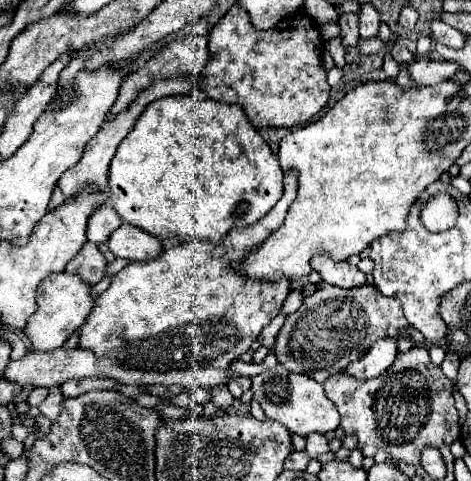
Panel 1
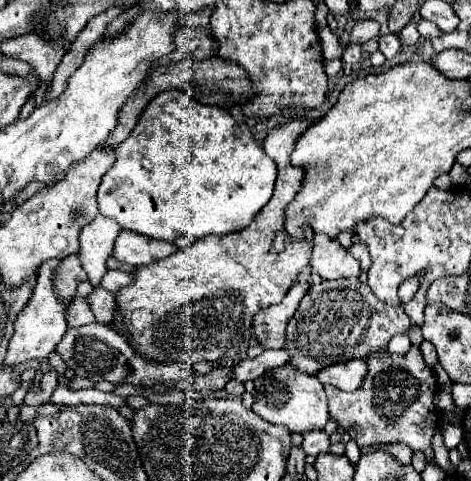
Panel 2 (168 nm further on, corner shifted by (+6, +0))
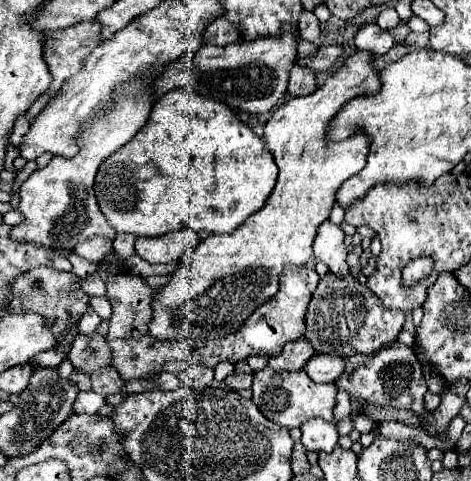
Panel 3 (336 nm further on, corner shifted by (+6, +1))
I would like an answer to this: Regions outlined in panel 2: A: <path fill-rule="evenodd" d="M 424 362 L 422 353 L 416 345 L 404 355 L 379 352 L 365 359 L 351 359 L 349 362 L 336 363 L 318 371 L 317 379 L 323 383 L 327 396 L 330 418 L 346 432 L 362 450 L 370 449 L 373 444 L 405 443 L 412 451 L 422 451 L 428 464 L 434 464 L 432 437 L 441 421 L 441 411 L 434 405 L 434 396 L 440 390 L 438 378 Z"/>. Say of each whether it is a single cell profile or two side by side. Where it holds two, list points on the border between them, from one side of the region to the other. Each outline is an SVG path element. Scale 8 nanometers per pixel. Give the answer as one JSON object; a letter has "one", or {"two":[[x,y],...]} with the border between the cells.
{"A":{"two":[[365,359],[367,370],[361,383],[353,390],[341,390],[332,385],[326,387]]}}

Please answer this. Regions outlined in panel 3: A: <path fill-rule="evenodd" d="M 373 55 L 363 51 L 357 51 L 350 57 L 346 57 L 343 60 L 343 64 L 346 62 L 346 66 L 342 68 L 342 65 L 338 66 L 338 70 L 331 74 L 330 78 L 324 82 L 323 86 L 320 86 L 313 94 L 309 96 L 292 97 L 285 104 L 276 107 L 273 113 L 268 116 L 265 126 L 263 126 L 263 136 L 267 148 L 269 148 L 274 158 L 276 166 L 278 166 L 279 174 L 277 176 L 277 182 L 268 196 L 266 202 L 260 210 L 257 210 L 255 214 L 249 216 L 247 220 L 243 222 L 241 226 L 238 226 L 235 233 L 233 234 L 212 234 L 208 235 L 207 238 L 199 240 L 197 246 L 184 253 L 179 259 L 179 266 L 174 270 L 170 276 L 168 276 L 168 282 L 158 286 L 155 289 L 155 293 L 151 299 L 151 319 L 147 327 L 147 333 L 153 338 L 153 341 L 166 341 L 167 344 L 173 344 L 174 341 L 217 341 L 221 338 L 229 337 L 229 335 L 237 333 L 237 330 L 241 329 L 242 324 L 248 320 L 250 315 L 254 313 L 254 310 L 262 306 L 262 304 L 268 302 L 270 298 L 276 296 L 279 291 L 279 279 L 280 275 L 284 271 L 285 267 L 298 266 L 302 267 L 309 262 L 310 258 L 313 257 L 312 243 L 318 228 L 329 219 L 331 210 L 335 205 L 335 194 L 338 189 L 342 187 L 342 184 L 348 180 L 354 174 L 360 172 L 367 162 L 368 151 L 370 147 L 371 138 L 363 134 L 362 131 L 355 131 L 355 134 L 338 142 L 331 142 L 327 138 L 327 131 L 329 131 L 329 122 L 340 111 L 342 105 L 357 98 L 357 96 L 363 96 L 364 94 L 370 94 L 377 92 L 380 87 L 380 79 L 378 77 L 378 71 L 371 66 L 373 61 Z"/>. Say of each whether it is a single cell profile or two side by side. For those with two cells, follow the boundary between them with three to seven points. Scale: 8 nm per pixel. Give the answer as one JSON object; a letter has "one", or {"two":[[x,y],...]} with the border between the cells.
{"A":"one"}

